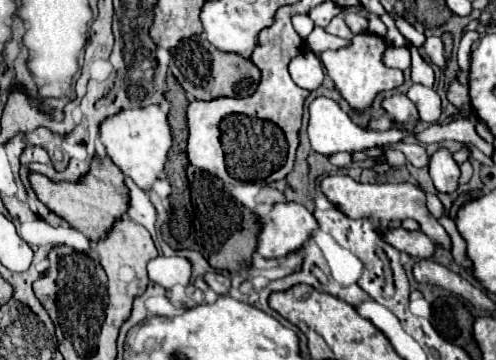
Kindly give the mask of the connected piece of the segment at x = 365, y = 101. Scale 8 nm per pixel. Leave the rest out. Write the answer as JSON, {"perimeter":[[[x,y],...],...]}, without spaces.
{"perimeter":[[[335,16],[325,30],[329,34],[335,34],[335,36],[341,36],[341,38],[349,38],[351,40],[351,46],[347,46],[347,48],[323,52],[321,54],[321,62],[323,62],[329,78],[335,82],[335,88],[349,102],[349,106],[353,108],[355,114],[363,114],[365,110],[369,110],[373,106],[373,100],[375,100],[375,96],[379,92],[399,88],[405,82],[401,70],[383,66],[381,56],[383,56],[383,52],[387,48],[387,44],[385,44],[383,38],[379,38],[375,34],[369,34],[369,32],[365,32],[365,34],[353,34],[347,28],[347,24],[343,22],[341,16]]]}

